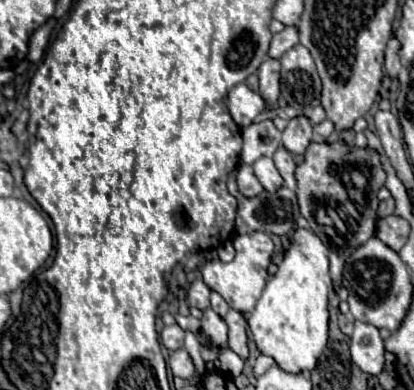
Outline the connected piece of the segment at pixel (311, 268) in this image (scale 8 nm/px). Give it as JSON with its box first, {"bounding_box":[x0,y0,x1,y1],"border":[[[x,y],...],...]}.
{"bounding_box":[247,227,331,371],"border":[[[297,227],[291,237],[291,247],[285,249],[285,257],[277,265],[277,273],[267,281],[257,307],[247,321],[259,351],[271,355],[283,371],[311,371],[326,349],[329,289],[331,277],[325,243],[311,229]]]}

